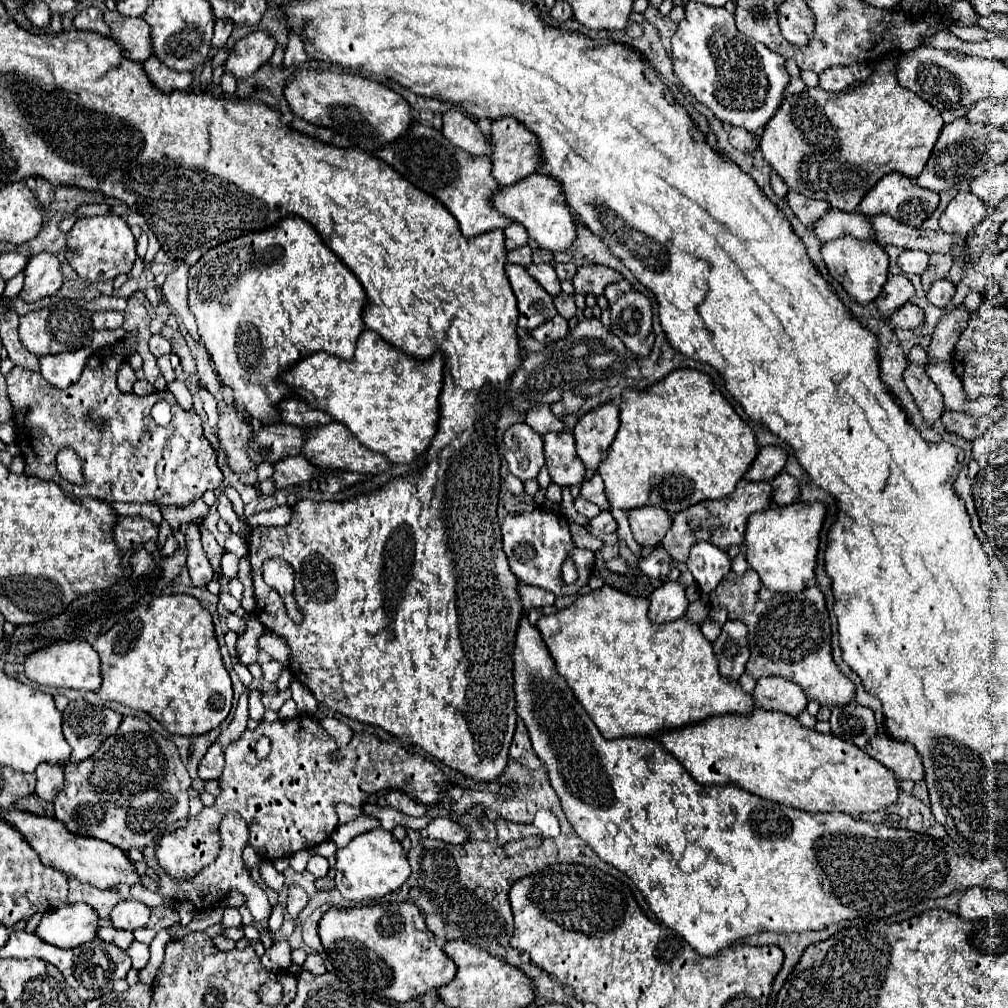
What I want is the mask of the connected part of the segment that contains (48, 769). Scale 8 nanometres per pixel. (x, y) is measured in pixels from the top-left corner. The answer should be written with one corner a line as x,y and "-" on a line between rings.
42,762
36,768
36,796
42,800
54,800
54,796
62,790
64,786
64,764
48,764

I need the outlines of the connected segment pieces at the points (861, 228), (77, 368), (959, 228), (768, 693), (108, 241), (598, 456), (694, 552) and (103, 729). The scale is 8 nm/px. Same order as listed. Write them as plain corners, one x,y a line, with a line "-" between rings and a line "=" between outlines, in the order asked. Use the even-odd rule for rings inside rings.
828,210
824,216
820,216
812,228
814,236
820,242
830,242
840,236
856,236
864,240
874,240
870,222
864,218
864,214
842,214
840,210
=
76,350
76,352
62,352
54,356
44,355
39,357
40,373
52,386
68,388
72,386
90,358
90,350
=
958,192
940,216
940,228
948,234
968,234
988,212
990,206
982,198
972,192
=
768,676
760,678
754,688
754,700
758,708
766,710
778,710
790,716
798,716
802,710
806,710
808,698
804,690
782,676
=
116,214
80,218
68,232
66,260
78,276
84,276
92,282
106,282
132,270
136,260
136,238
130,226
=
606,402
584,414
574,426
572,432
576,438
576,450
586,468
596,470
606,458
606,452
620,426
618,414
618,406
614,402
=
696,542
690,548
686,566
692,572
694,580
698,582
700,590
704,594
710,594
730,570
730,558
724,550
710,542
=
82,698
72,700
62,714
62,734
72,746
70,762
82,762
92,756
122,722
122,714
110,708
96,708

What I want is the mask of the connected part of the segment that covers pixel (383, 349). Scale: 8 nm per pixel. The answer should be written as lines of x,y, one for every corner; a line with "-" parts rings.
364,330
358,338
356,356
352,362
338,360
326,352
316,352
304,358
302,362
294,364
290,372
282,374
282,380
292,388
292,394
302,396
304,402
310,402
310,406
320,408
328,412
334,420
346,424
356,438
364,446
368,446
374,452
384,454
392,464
412,464
418,456
422,456
436,430
438,430
438,418
440,418
440,390
444,380
444,356
436,352
428,360
416,360
404,354
402,350
394,348
386,340
382,340
374,330

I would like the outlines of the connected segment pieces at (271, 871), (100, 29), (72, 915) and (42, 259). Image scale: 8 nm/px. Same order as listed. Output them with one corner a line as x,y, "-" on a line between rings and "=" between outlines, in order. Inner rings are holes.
268,860
260,862
260,876
262,876
264,882
266,882
270,888
274,888
276,892
280,892
280,890
284,888
284,874
278,872
278,870
272,866
272,862
268,862
=
94,6
80,10
74,16
72,24
74,24
76,30
92,30
92,32
98,32
102,36
108,36
110,34
110,28
106,26
106,22
102,18
102,12
98,8
94,8
=
74,904
46,912
34,934
46,944
58,948
76,948
94,940
96,928
98,918
94,918
94,910
90,910
86,904
=
48,252
32,256
28,260
24,274
26,274
26,280
24,280
20,298
26,302
36,302
48,296
56,296
64,284
60,262
54,254
48,254

